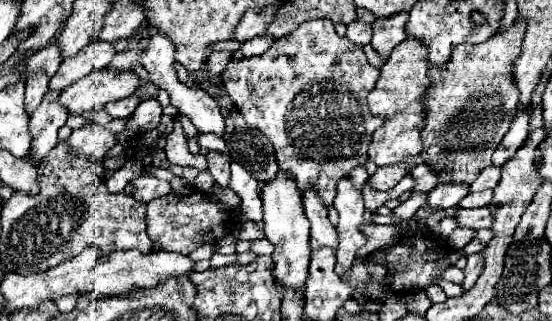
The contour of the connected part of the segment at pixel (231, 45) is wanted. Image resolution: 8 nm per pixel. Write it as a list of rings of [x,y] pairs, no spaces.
[[[226,40],[226,42],[216,42],[216,44],[212,44],[206,52],[208,54],[214,54],[214,52],[220,52],[220,50],[228,50],[231,52],[236,52],[238,48],[241,46],[242,42],[238,42],[237,40]]]

